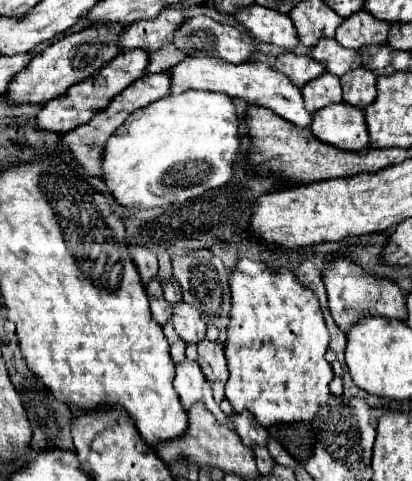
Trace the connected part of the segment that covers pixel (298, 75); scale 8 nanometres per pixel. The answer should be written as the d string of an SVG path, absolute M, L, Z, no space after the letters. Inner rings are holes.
M285 52L279 54L275 64L275 70L283 72L295 86L305 86L307 82L311 82L313 78L321 76L321 72L325 72L325 66L321 66L321 62L317 62L311 56L297 56L293 52Z

